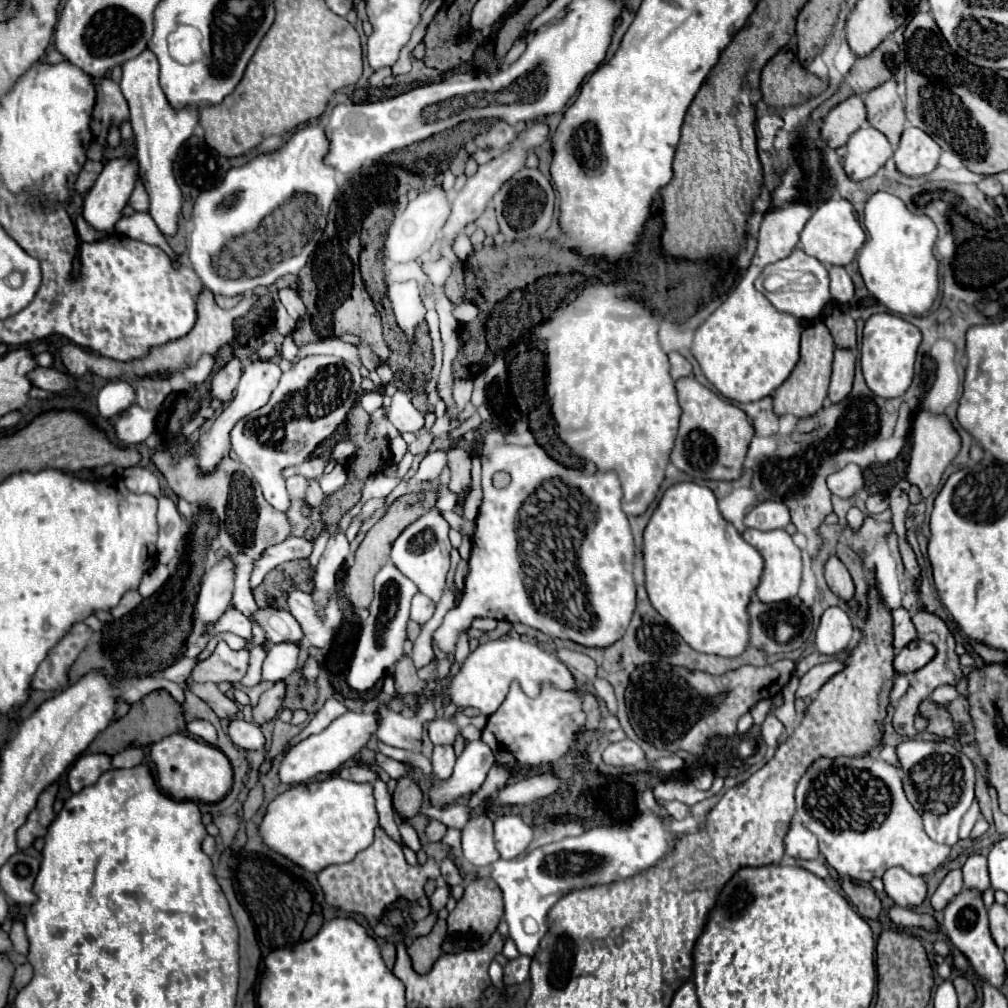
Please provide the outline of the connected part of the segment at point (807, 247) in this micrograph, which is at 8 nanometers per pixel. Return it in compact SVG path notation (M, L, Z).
M828 199L822 205L818 205L818 209L814 211L814 215L800 233L800 245L808 255L816 257L824 265L840 265L840 267L848 265L856 257L856 251L862 247L864 239L866 239L864 229L860 227L854 215L852 203L846 199Z

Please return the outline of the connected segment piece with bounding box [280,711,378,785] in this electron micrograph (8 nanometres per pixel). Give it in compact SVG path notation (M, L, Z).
M354 711L344 713L336 721L332 721L328 725L328 729L324 729L318 735L310 735L306 739L302 739L298 745L294 745L288 751L288 755L284 757L284 761L280 765L282 783L300 785L300 783L308 783L310 779L314 779L320 773L334 773L340 765L344 765L348 759L352 759L370 741L370 737L376 733L376 729L378 729L378 719L374 713L354 713Z

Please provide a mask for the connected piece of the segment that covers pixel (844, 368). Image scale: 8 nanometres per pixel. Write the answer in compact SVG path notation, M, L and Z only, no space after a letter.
M852 349L834 351L834 369L832 369L832 381L828 389L830 403L840 403L850 393L854 367L856 367L856 353Z

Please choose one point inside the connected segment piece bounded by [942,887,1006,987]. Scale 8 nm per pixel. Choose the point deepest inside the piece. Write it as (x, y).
(965, 919)

